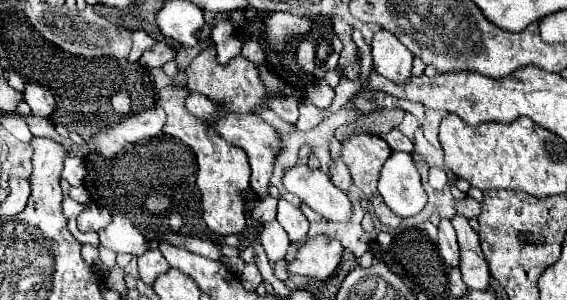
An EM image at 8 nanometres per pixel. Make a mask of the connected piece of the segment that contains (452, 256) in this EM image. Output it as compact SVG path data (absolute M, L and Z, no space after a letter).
M440 219L438 225L438 249L442 259L452 265L458 267L458 241L456 241L456 233L454 227L450 223L450 219Z

